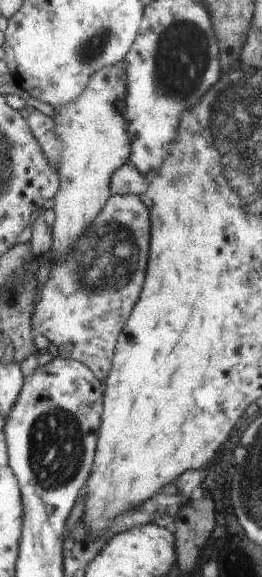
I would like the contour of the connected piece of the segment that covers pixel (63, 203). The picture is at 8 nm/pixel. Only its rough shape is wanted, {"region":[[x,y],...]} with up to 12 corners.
{"region":[[124,61],[53,106],[62,142],[50,253],[62,258],[130,158]]}

